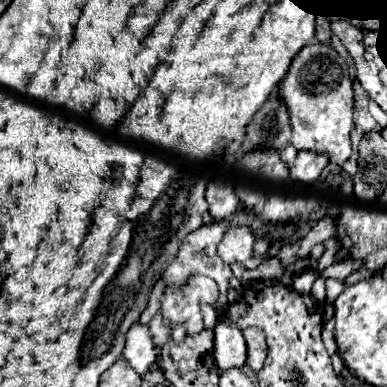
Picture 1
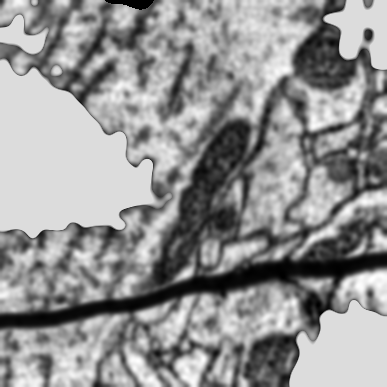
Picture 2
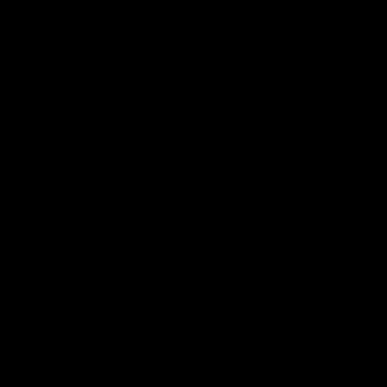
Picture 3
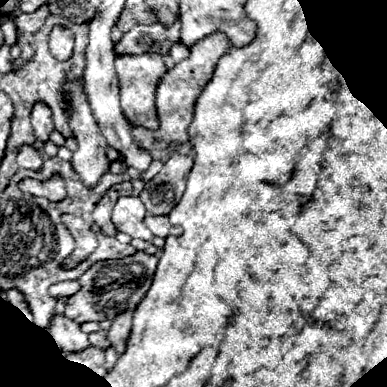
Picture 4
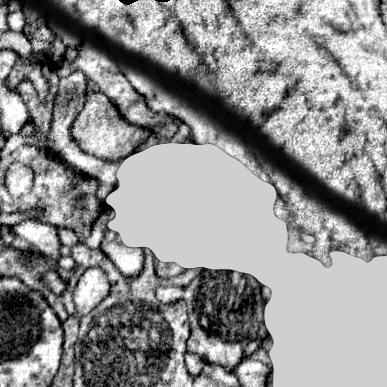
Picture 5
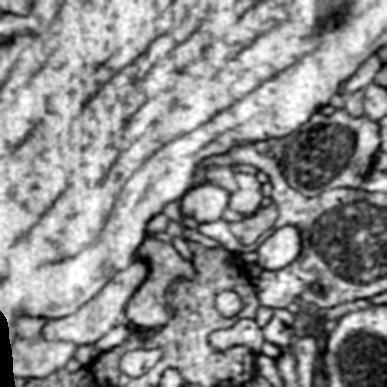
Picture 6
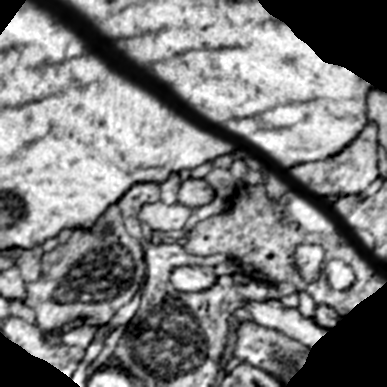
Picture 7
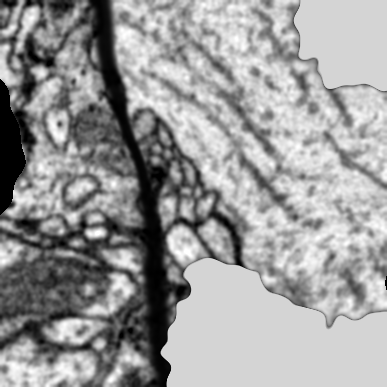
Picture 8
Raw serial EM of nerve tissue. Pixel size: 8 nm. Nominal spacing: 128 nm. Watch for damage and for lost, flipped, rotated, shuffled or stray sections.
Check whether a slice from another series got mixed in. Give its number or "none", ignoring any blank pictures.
none

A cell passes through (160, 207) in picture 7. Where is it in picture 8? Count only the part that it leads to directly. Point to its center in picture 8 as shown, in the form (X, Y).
(184, 244)

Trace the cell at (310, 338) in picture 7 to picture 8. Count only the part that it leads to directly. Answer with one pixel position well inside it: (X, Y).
(137, 259)

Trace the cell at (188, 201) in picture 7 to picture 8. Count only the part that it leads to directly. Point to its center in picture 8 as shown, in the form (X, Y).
(187, 207)

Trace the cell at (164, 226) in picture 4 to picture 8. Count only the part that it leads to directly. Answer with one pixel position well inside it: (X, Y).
(205, 205)

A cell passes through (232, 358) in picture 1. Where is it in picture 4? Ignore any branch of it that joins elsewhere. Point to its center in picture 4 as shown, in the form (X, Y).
(66, 332)

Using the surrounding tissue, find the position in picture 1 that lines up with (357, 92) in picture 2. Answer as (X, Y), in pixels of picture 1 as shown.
(345, 97)

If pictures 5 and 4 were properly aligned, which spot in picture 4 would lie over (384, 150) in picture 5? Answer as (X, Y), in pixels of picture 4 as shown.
(362, 311)

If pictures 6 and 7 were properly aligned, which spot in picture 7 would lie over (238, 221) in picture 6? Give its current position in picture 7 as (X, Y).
(203, 233)

